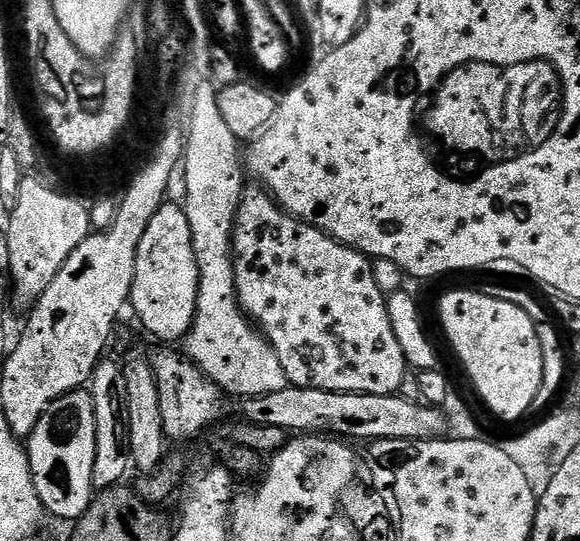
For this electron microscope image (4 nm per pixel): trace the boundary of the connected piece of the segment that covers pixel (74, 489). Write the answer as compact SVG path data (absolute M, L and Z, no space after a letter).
M85 388L56 399L56 403L44 411L28 438L28 452L36 495L40 495L43 510L49 516L51 513L69 523L77 522L96 496L92 479L92 467L96 463L96 415Z

